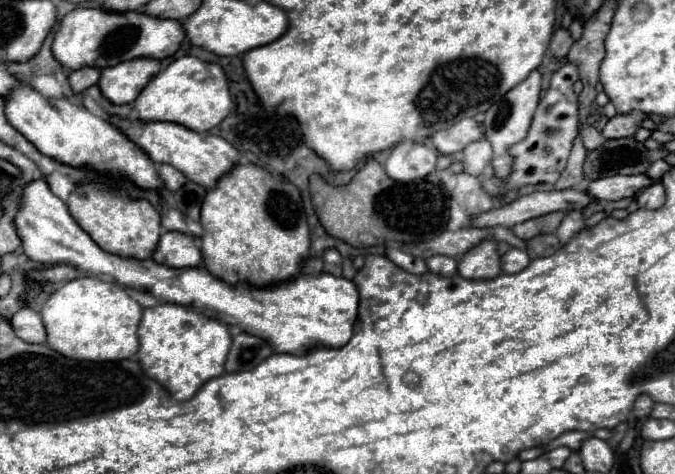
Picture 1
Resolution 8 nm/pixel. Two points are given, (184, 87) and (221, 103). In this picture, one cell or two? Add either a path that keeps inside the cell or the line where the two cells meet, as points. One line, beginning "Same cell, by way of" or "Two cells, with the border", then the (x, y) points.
Same cell, by way of (187, 82)

